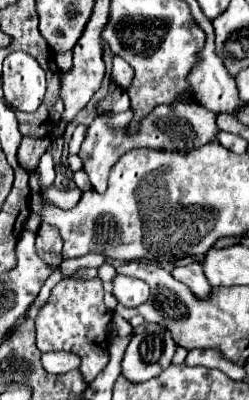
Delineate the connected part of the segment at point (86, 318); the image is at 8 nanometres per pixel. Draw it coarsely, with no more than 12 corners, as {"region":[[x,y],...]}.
{"region":[[61,280],[39,312],[37,348],[81,358],[87,384],[107,366],[103,282]]}

